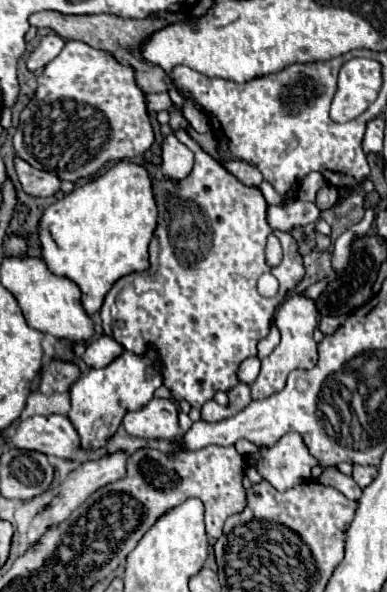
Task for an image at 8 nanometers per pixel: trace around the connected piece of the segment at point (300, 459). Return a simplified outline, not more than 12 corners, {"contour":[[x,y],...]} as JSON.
{"contour":[[288,432],[256,470],[284,492],[310,480],[318,460]]}

